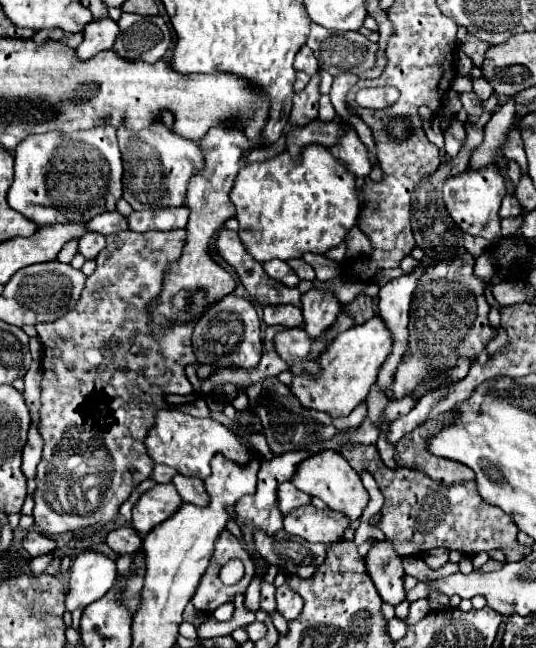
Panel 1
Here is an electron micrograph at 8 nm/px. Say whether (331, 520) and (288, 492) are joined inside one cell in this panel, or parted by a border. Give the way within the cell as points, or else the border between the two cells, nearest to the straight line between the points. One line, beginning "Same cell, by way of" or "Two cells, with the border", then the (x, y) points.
Two cells, with the border (284, 515), (288, 514), (288, 512), (291, 512), (292, 510), (295, 510), (296, 508), (301, 508), (302, 506), (311, 504)

